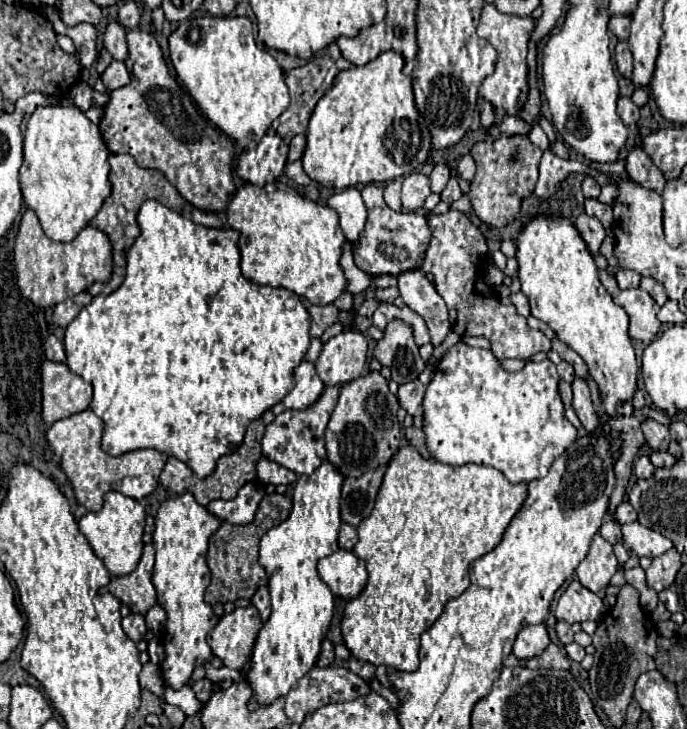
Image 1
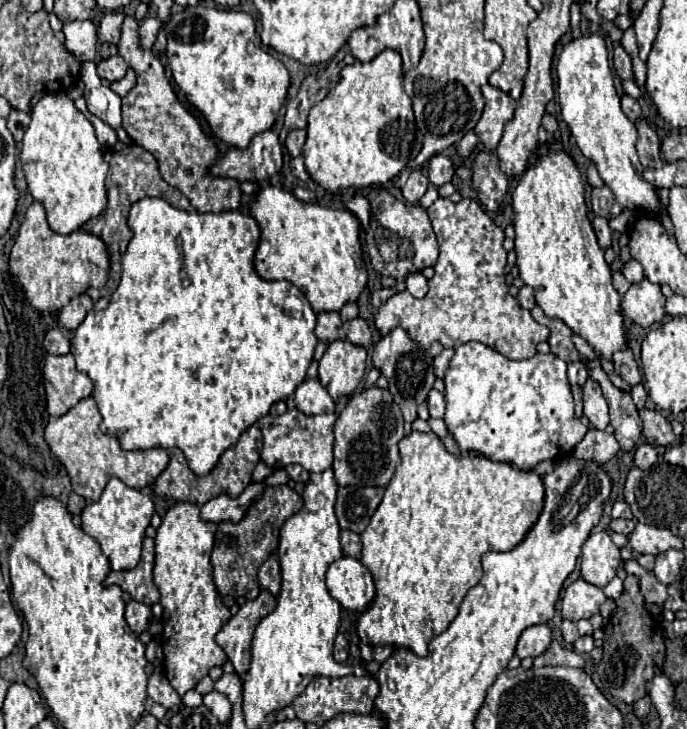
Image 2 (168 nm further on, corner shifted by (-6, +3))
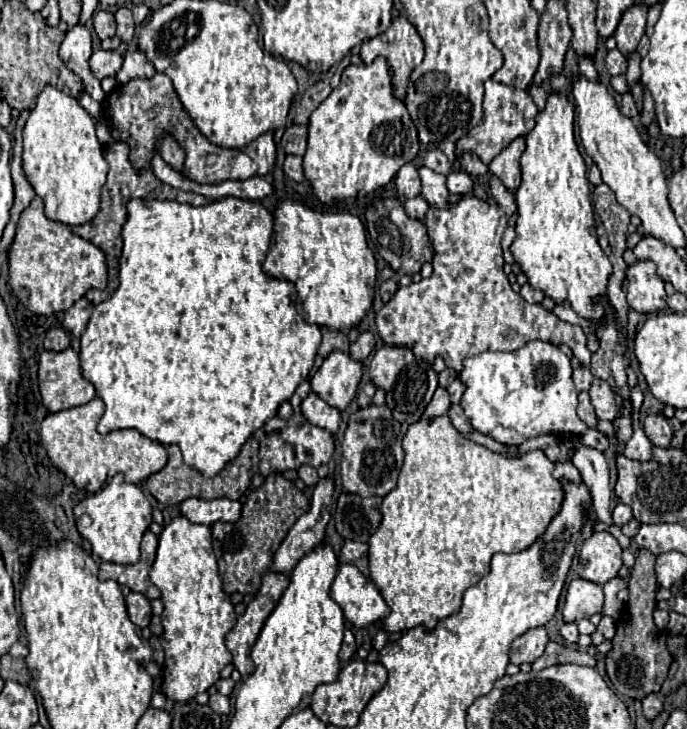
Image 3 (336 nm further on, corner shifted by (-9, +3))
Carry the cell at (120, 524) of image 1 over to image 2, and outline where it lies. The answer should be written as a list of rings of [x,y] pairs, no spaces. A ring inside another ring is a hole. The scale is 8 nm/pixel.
[[[111,477],[101,499],[87,505],[81,513],[81,527],[87,535],[91,535],[103,555],[109,559],[109,565],[113,571],[127,571],[133,569],[139,563],[141,557],[141,541],[145,537],[145,529],[151,523],[153,517],[153,499],[149,495],[143,495],[137,489],[127,487],[117,477]]]

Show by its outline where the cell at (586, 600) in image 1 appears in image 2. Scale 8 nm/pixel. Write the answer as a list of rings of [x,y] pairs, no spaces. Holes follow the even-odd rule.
[[[577,579],[565,589],[563,609],[561,609],[563,619],[571,619],[575,623],[579,619],[589,619],[591,615],[599,613],[603,601],[605,601],[605,593],[599,587],[583,579]]]

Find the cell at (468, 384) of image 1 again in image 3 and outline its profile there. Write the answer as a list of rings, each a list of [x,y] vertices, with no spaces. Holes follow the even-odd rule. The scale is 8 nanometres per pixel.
[[[530,341],[518,351],[484,351],[466,357],[458,379],[464,383],[462,409],[474,431],[508,447],[554,433],[572,439],[586,433],[586,423],[576,415],[578,393],[572,383],[570,359],[552,343]]]

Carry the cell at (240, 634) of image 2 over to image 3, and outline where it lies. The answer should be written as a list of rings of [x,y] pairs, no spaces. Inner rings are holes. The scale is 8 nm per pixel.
[[[266,573],[262,577],[262,587],[258,595],[248,603],[244,615],[236,621],[234,629],[226,635],[226,647],[234,657],[234,667],[246,679],[254,671],[250,651],[258,639],[258,633],[268,619],[268,615],[278,605],[284,589],[288,587],[288,577],[280,573]]]

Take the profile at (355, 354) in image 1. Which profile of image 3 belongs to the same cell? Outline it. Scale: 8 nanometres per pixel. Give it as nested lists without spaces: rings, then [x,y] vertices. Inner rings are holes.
[[[332,351],[310,383],[316,395],[320,395],[328,405],[342,411],[354,399],[360,379],[362,363],[354,361],[344,351]]]

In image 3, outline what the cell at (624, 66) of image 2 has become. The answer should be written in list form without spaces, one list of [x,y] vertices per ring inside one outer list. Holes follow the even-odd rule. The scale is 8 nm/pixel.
[[[618,49],[608,51],[608,57],[606,57],[606,69],[610,71],[610,75],[626,73],[626,65],[628,65],[628,59],[626,59],[626,55],[622,55],[622,51],[618,51]]]

